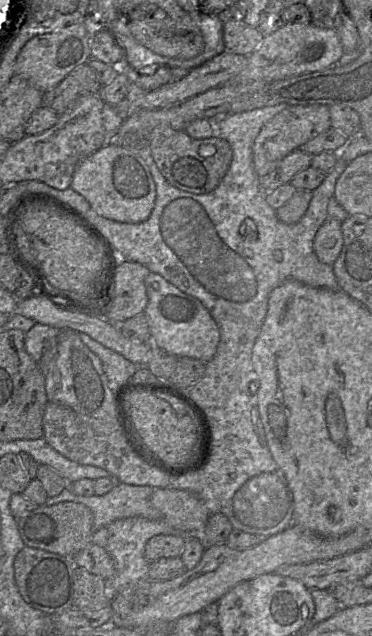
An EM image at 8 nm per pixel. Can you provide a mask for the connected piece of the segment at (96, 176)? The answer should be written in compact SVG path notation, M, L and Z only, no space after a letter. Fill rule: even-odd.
M116 143L98 149L76 167L70 188L82 195L100 216L124 223L141 223L153 210L156 187L145 161Z

